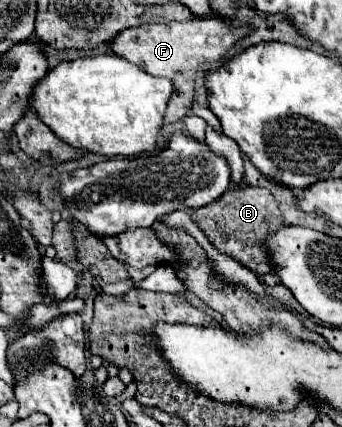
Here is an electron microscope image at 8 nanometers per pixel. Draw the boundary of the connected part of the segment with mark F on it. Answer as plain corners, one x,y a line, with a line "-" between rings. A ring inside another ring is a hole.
193,18
189,22
167,22
167,24
143,24
137,28
123,30
113,40
113,52
133,64
137,64
147,74
167,76
175,82
175,92
171,96
167,108
167,122
175,122
189,114
189,108
195,100
195,74
197,70
211,70
219,58
235,46
235,42
243,40
255,32
255,26
243,24
233,28
225,18

